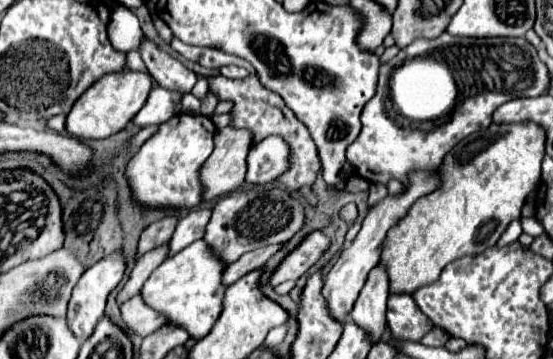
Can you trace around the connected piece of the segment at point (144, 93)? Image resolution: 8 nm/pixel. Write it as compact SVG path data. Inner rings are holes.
M122 70L122 72L110 72L96 80L74 104L66 118L66 130L72 136L80 138L108 138L120 130L126 128L126 124L132 120L132 116L144 106L150 90L152 90L152 76L148 72L134 72L134 70Z

